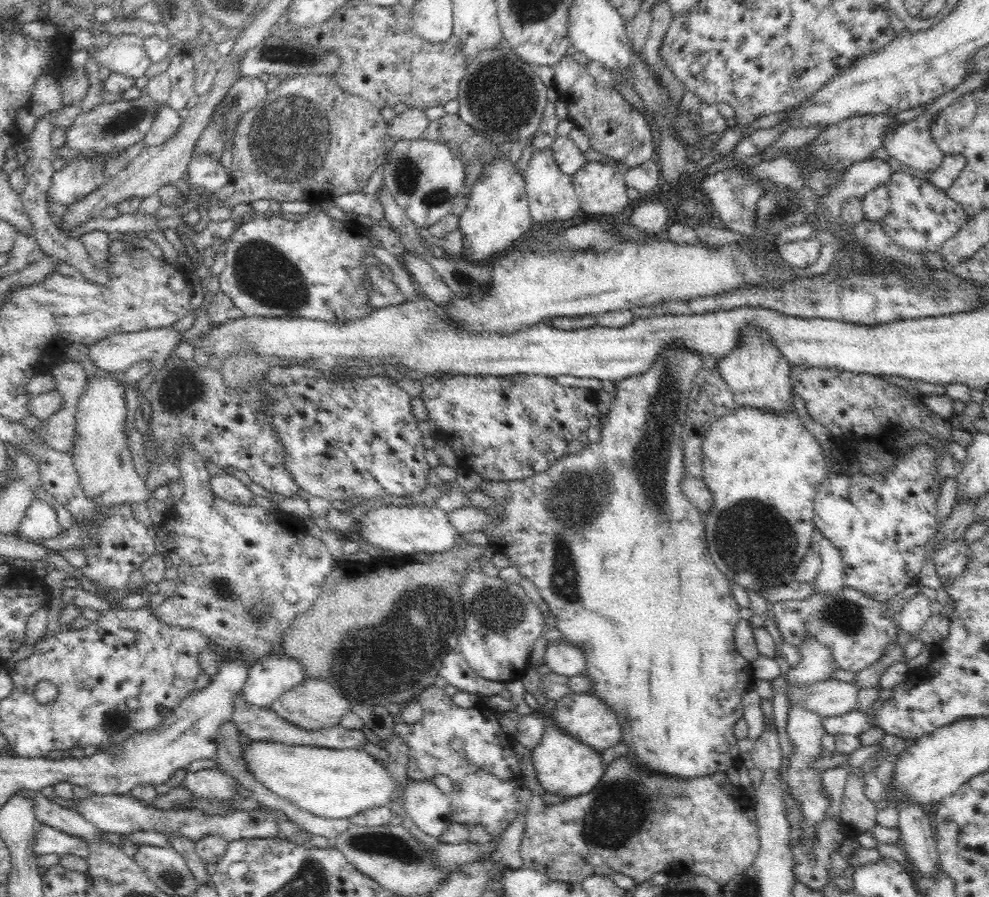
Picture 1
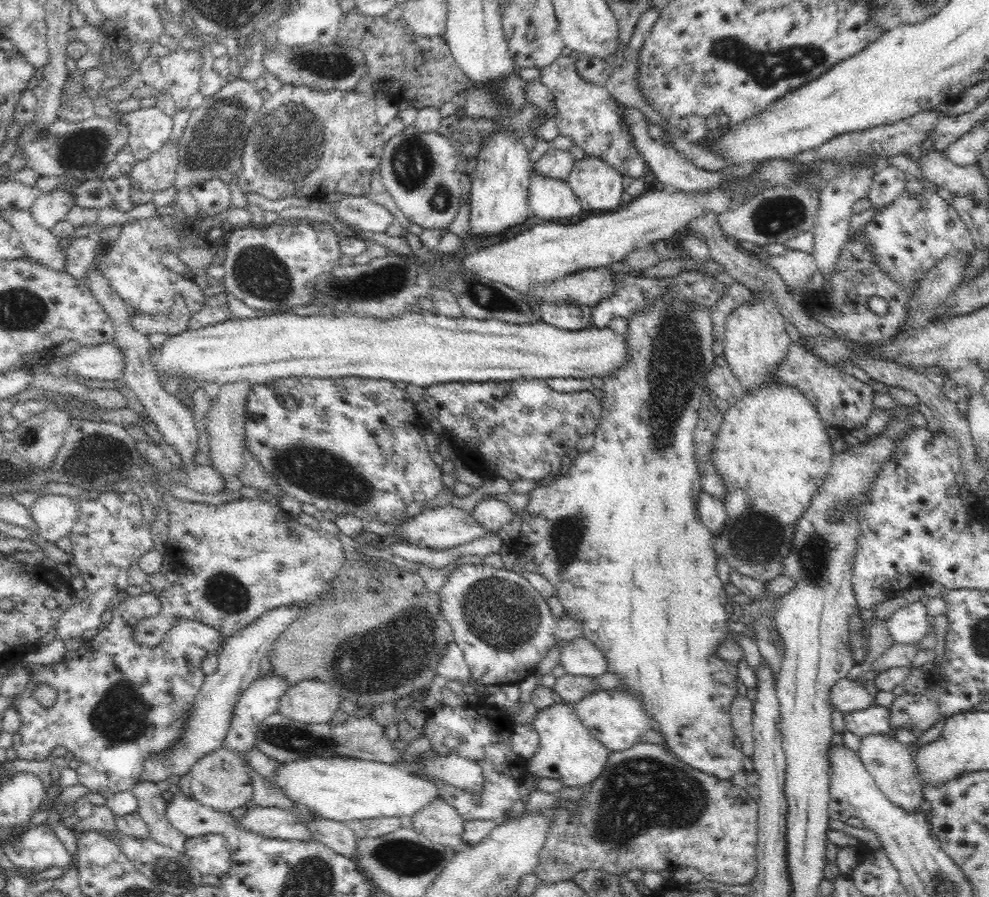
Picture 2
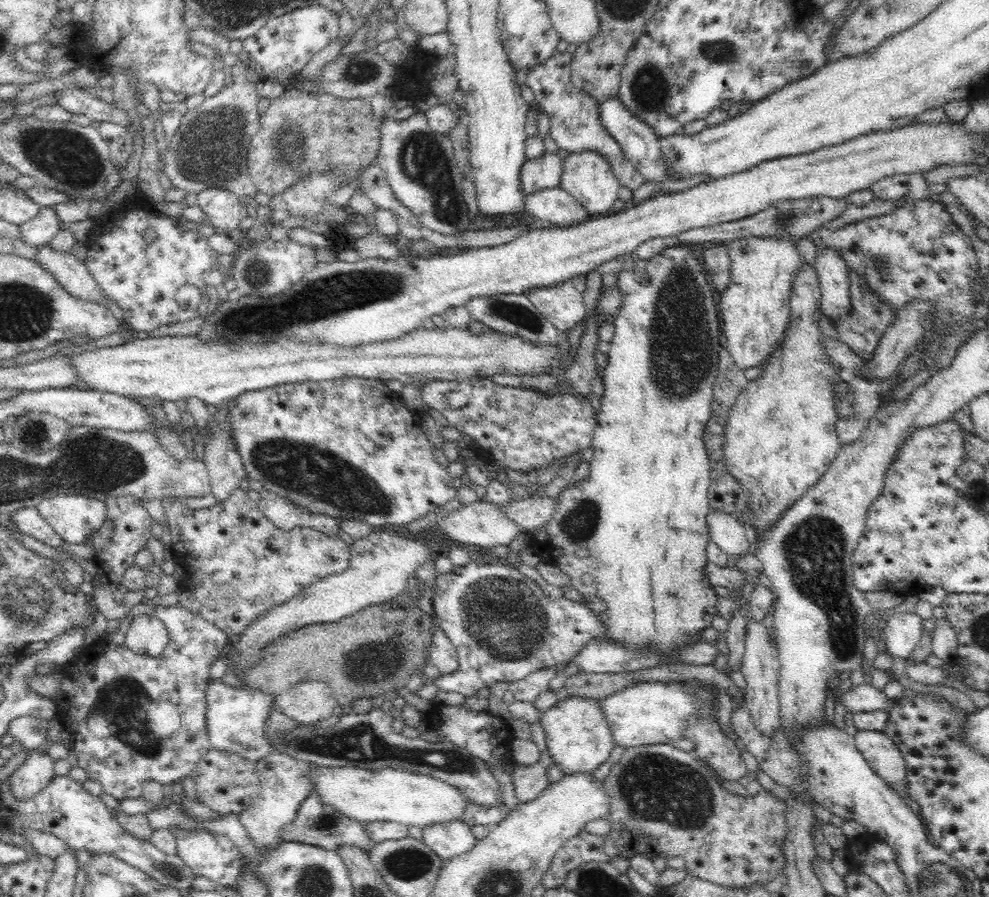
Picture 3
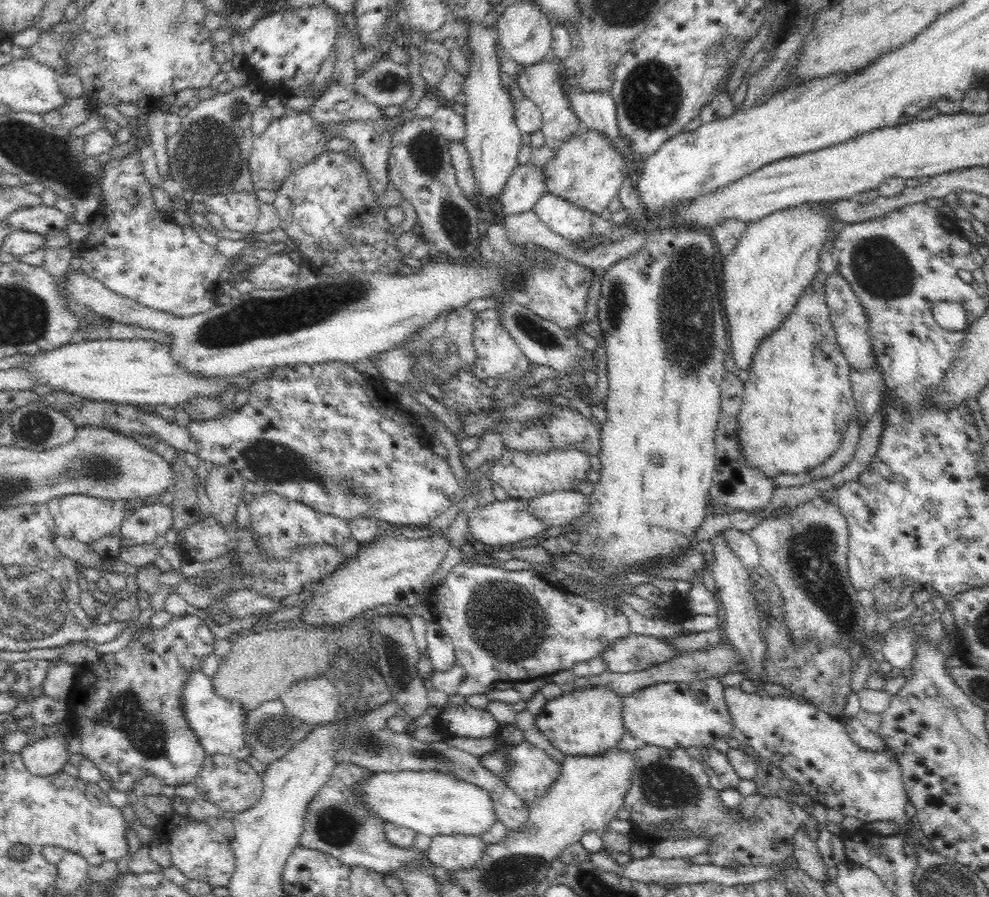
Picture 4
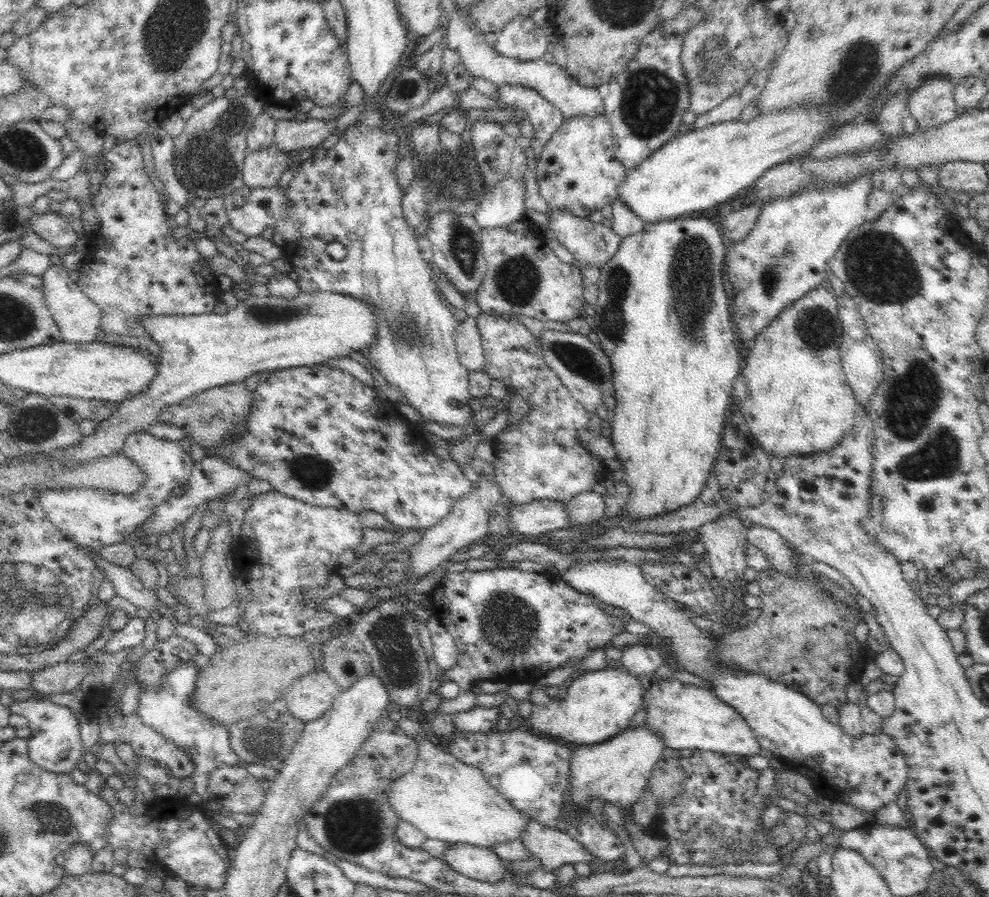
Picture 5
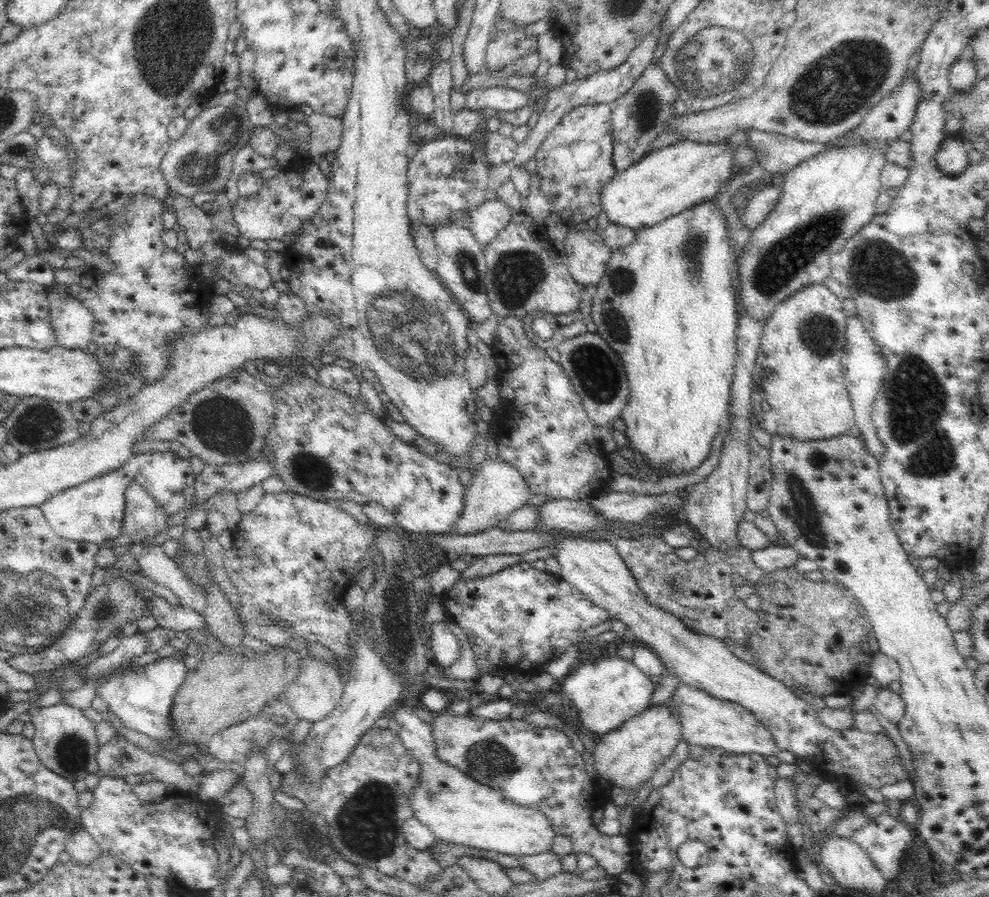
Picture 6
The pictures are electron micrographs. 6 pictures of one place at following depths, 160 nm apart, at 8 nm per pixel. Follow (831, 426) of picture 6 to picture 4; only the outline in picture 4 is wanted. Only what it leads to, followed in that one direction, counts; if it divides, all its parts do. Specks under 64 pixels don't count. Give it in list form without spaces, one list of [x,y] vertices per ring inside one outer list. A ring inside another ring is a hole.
[[[817,277],[804,289],[780,326],[759,344],[748,369],[749,380],[743,384],[737,435],[743,458],[770,479],[780,472],[800,474],[822,464],[840,448],[843,434],[854,417],[855,403],[849,380],[851,367],[837,343],[830,313],[823,279]]]

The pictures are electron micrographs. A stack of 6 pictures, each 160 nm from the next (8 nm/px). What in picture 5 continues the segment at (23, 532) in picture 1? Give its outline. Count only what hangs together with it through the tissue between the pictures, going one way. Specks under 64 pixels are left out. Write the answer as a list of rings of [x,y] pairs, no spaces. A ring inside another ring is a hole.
[[[136,433],[125,438],[123,453],[146,474],[144,485],[133,494],[112,493],[105,489],[47,489],[38,494],[50,522],[72,542],[100,550],[124,542],[129,534],[146,522],[157,506],[172,497],[172,490],[189,484],[195,461],[178,441],[158,440],[150,433]]]

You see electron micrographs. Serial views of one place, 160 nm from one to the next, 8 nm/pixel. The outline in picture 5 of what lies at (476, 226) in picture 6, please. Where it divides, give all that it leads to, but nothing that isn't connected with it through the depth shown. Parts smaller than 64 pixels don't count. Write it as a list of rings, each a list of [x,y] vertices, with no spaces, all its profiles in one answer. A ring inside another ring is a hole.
[[[506,176],[487,189],[473,217],[481,229],[493,229],[521,220],[524,211],[525,184]]]

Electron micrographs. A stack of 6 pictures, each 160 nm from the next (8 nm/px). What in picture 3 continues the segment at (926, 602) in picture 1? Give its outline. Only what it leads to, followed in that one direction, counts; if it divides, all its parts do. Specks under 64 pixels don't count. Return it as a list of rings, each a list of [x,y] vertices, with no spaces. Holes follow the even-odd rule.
[[[896,613],[890,616],[884,638],[888,652],[898,659],[909,659],[923,632],[923,619],[916,613]]]

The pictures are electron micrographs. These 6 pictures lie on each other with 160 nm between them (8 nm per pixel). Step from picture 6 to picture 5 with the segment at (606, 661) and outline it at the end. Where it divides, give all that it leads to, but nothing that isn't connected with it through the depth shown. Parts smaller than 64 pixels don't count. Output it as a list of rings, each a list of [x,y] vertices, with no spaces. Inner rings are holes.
[[[606,667],[604,670],[586,670],[571,678],[567,697],[559,699],[549,697],[542,684],[530,683],[528,700],[532,704],[532,713],[525,728],[536,734],[550,736],[568,744],[594,745],[622,730],[626,730],[637,710],[643,707],[644,686],[636,675],[625,669]]]

